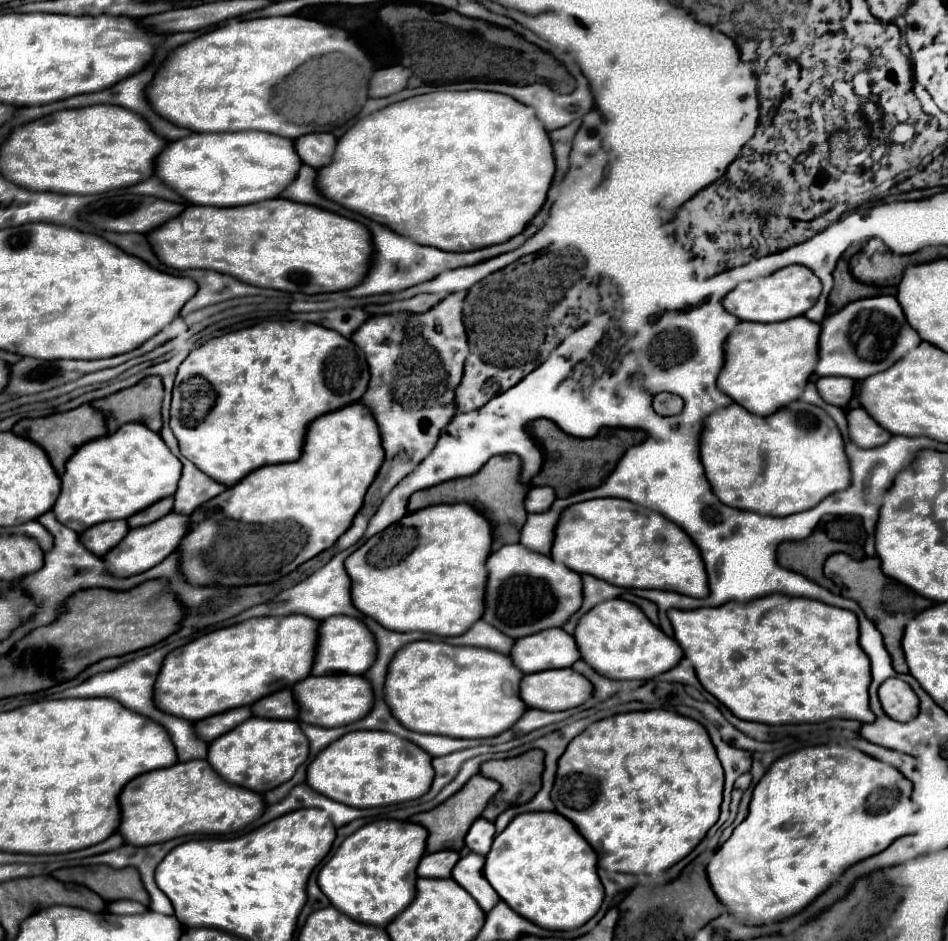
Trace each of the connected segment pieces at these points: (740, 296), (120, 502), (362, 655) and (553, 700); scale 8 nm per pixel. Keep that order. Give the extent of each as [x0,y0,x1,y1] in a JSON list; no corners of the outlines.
[[723,264,821,322],[53,422,181,534],[311,616,377,674],[519,668,593,712]]

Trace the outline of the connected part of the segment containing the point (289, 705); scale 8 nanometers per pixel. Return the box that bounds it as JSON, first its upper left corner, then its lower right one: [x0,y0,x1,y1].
[251,688,297,718]

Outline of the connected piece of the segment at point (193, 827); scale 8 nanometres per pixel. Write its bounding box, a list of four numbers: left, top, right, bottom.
[119,760,265,846]

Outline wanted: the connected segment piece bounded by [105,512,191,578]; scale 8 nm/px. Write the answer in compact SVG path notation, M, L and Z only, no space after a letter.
M171 512L167 516L163 516L161 520L147 524L147 526L139 526L133 528L107 556L105 562L109 562L109 572L117 574L119 578L127 578L133 574L141 574L149 568L153 568L155 564L159 564L161 560L165 560L169 554L173 554L181 540L189 534L189 522L191 518L187 514L179 514L179 512Z

